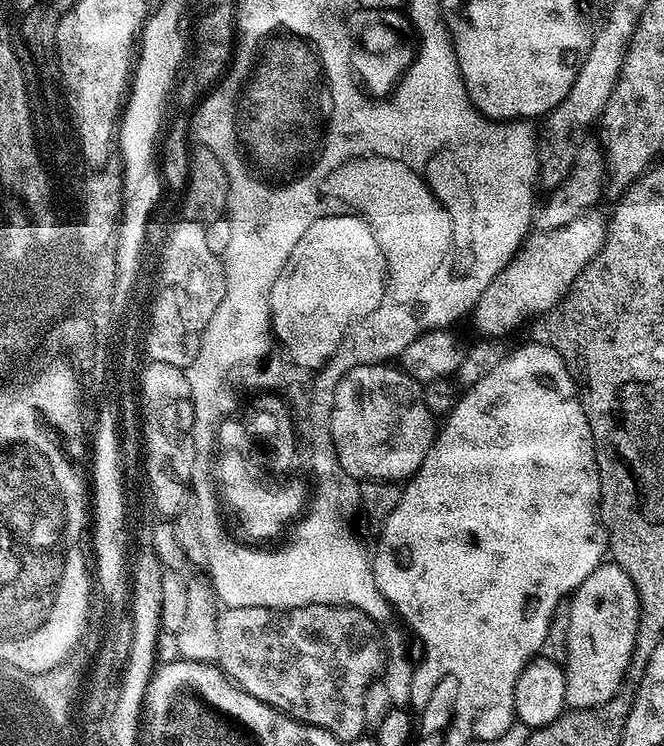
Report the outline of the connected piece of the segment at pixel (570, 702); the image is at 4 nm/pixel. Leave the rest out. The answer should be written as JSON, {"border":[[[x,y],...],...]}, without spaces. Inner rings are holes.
{"border":[[[615,562],[600,563],[572,593],[568,608],[568,659],[563,665],[566,678],[564,702],[569,709],[602,706],[602,702],[610,702],[610,698],[620,691],[628,675],[628,664],[632,661],[640,614],[640,599],[634,582],[630,582]]]}

